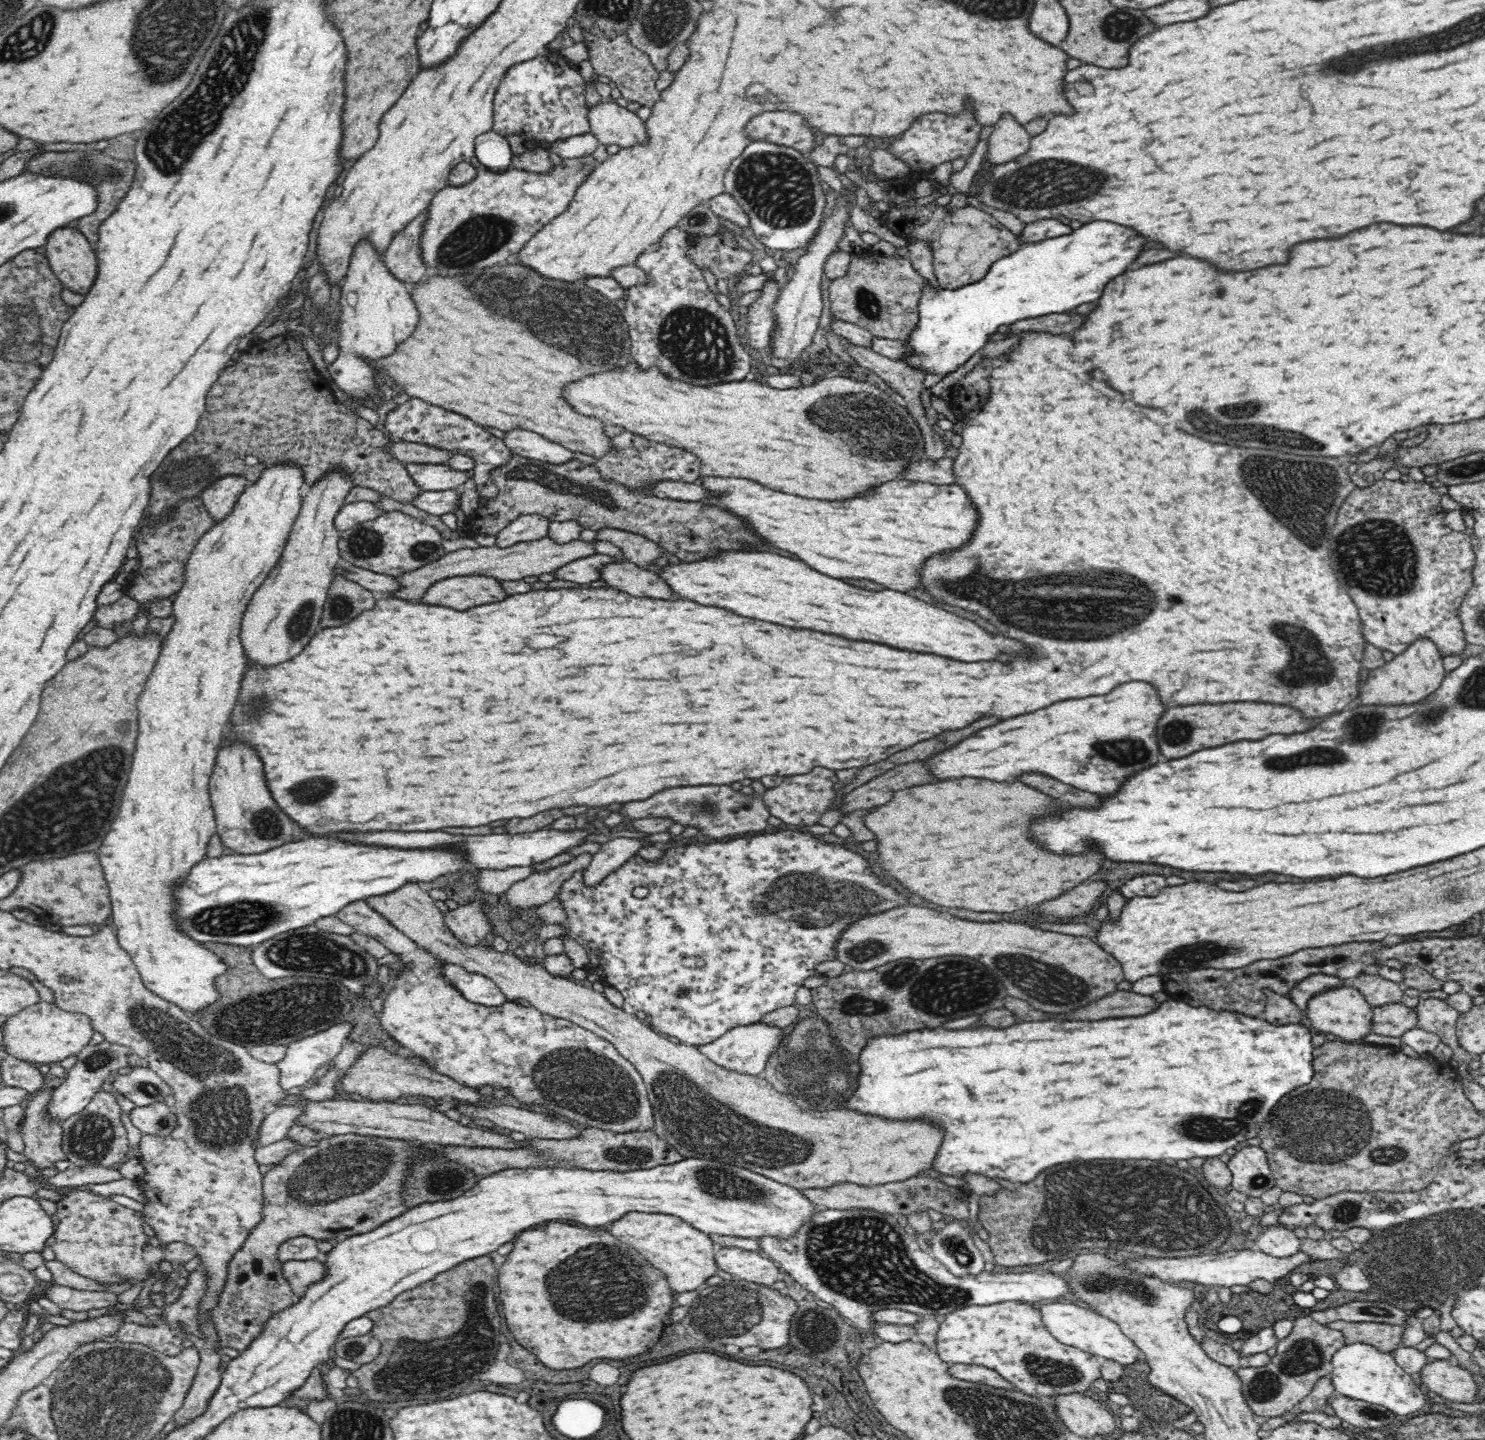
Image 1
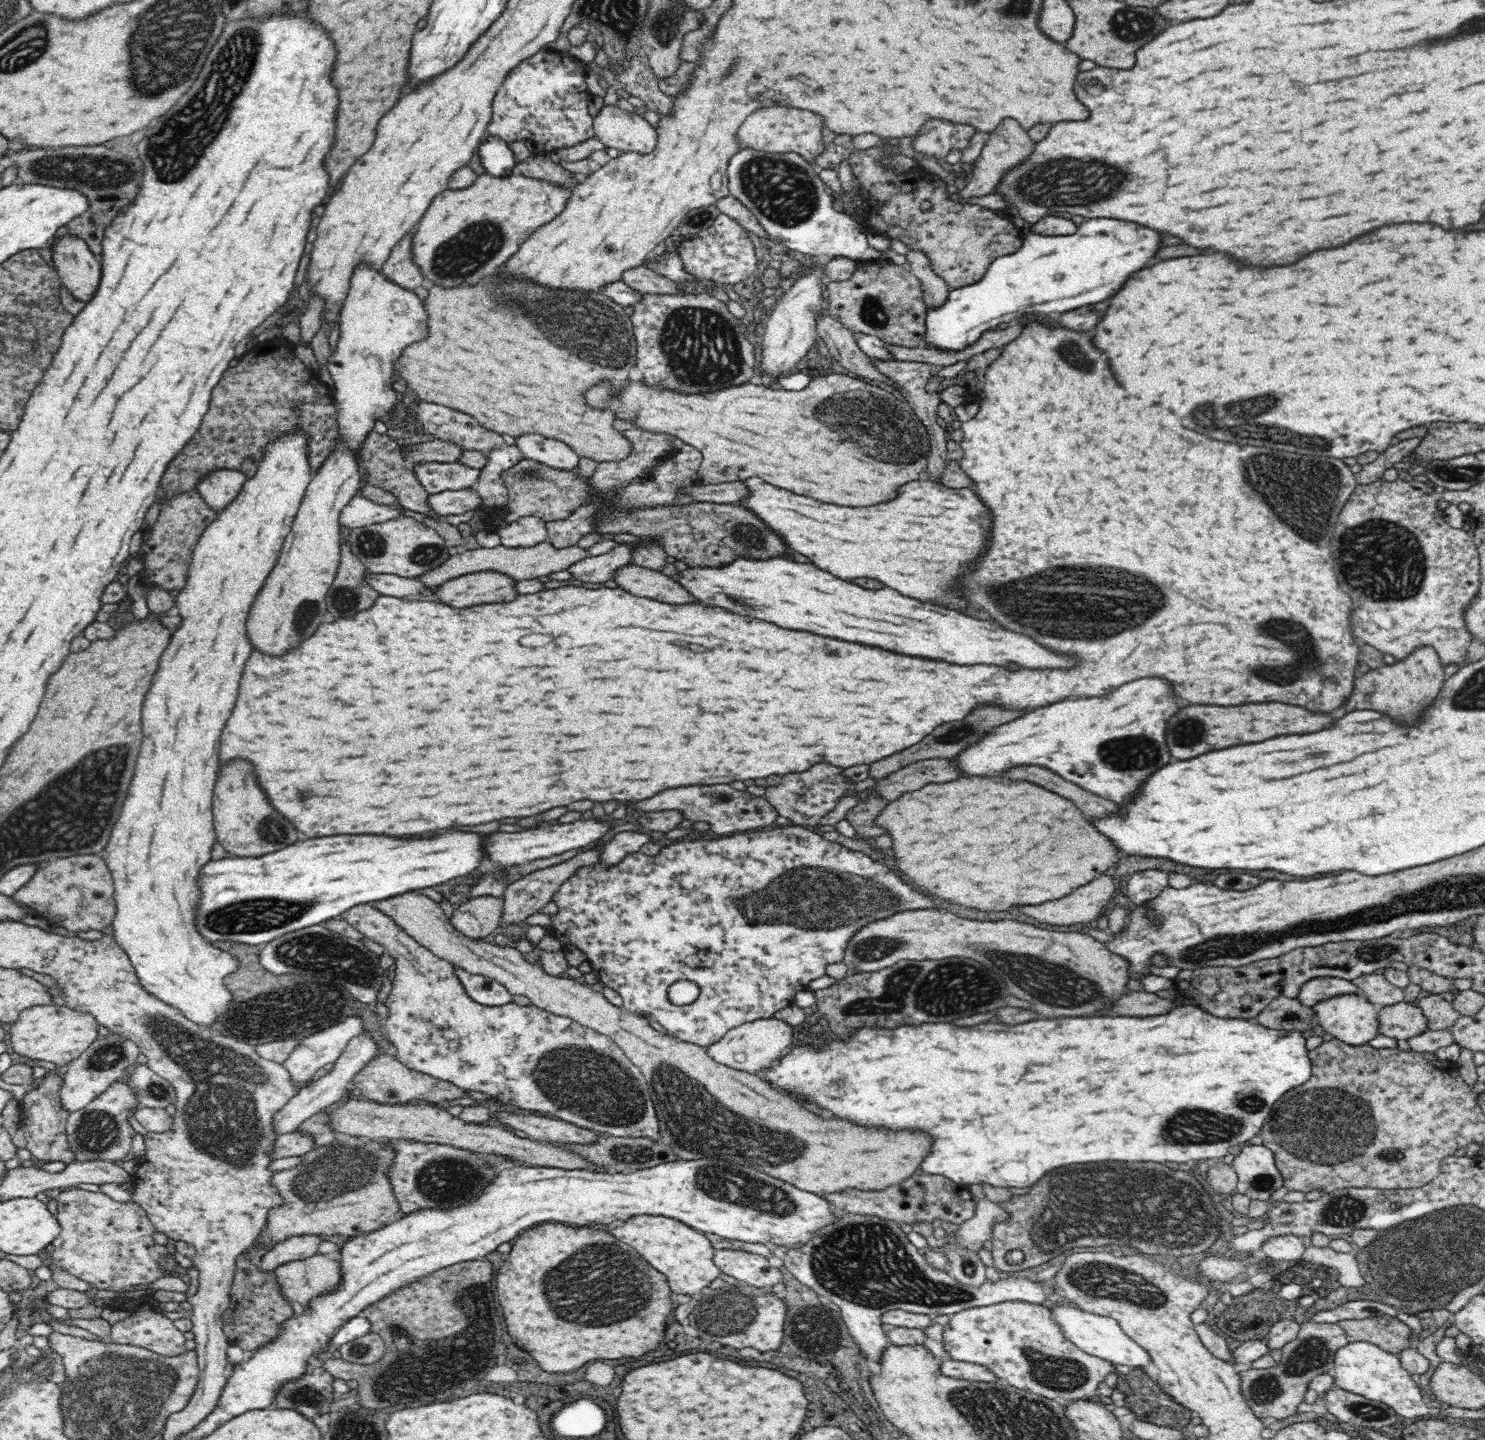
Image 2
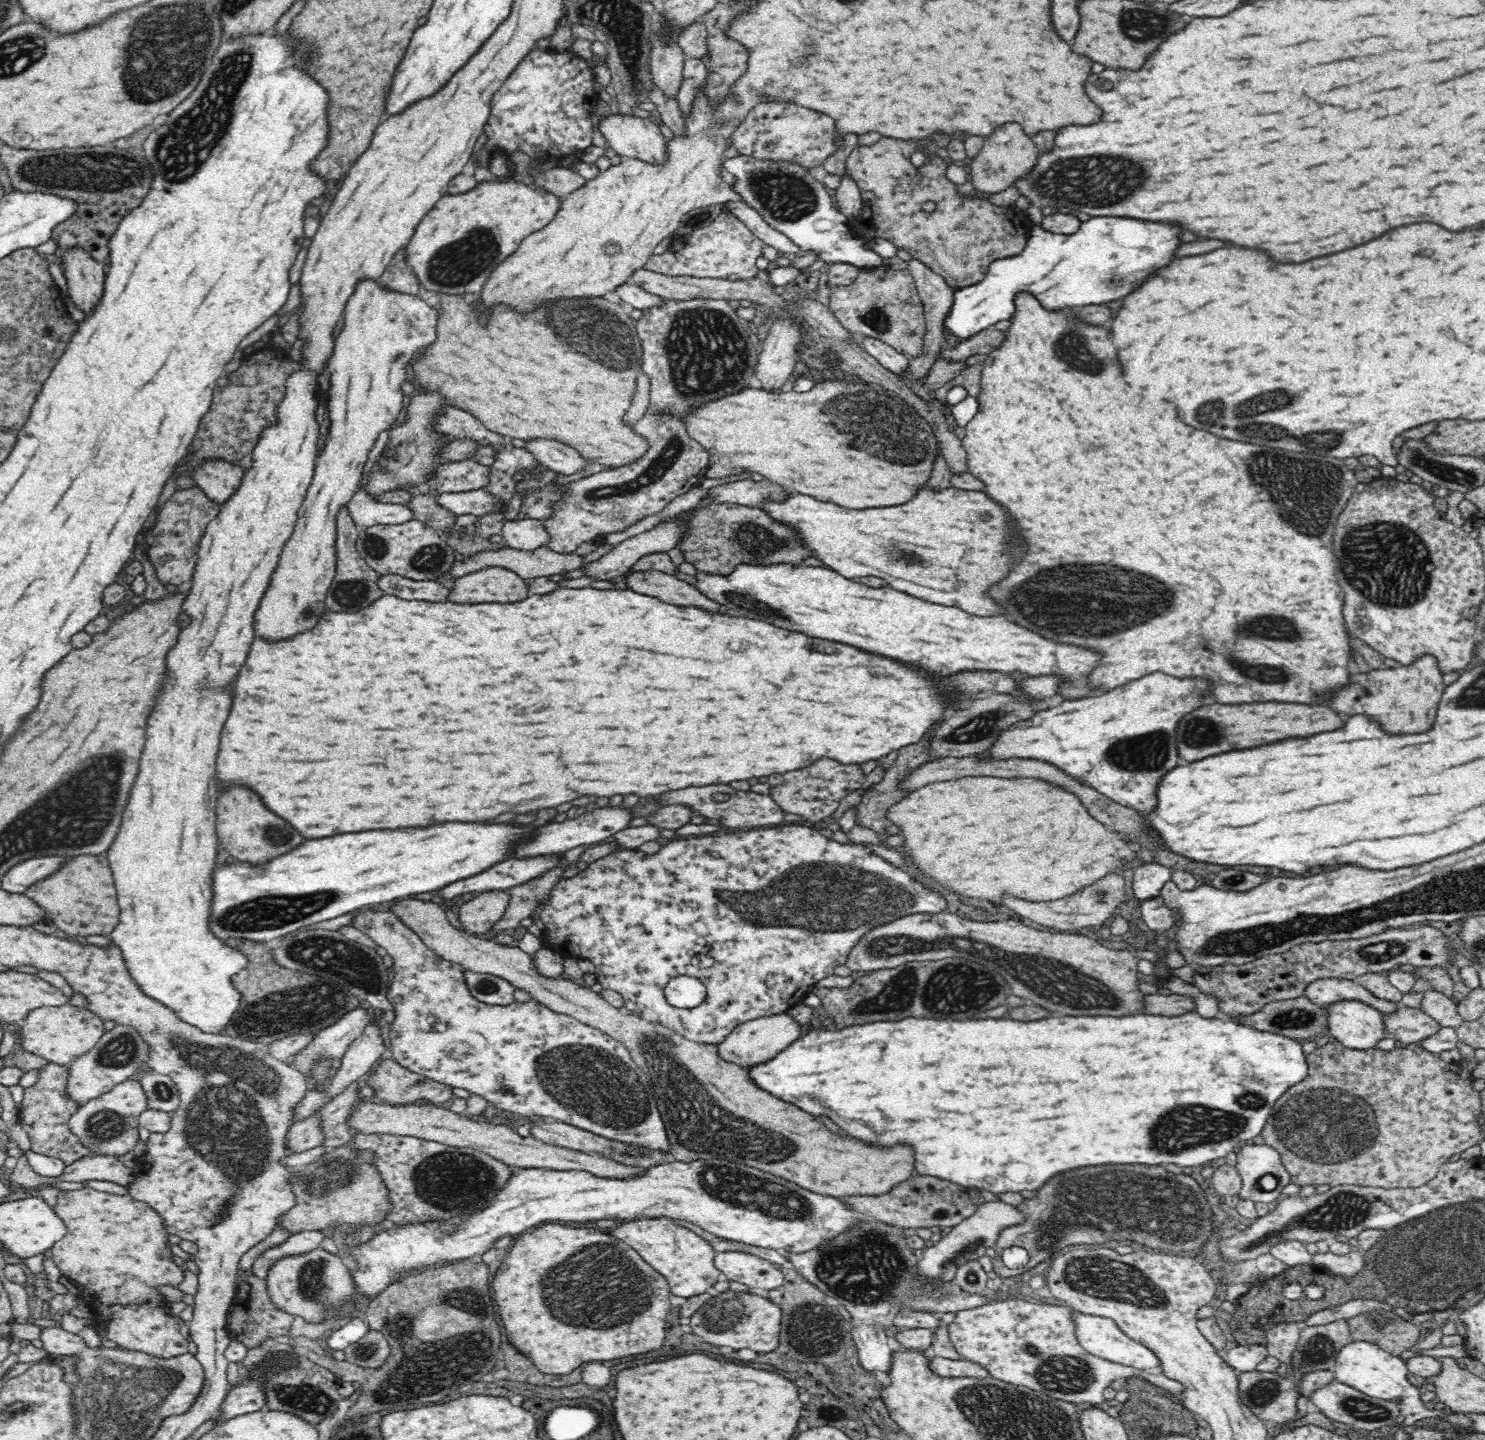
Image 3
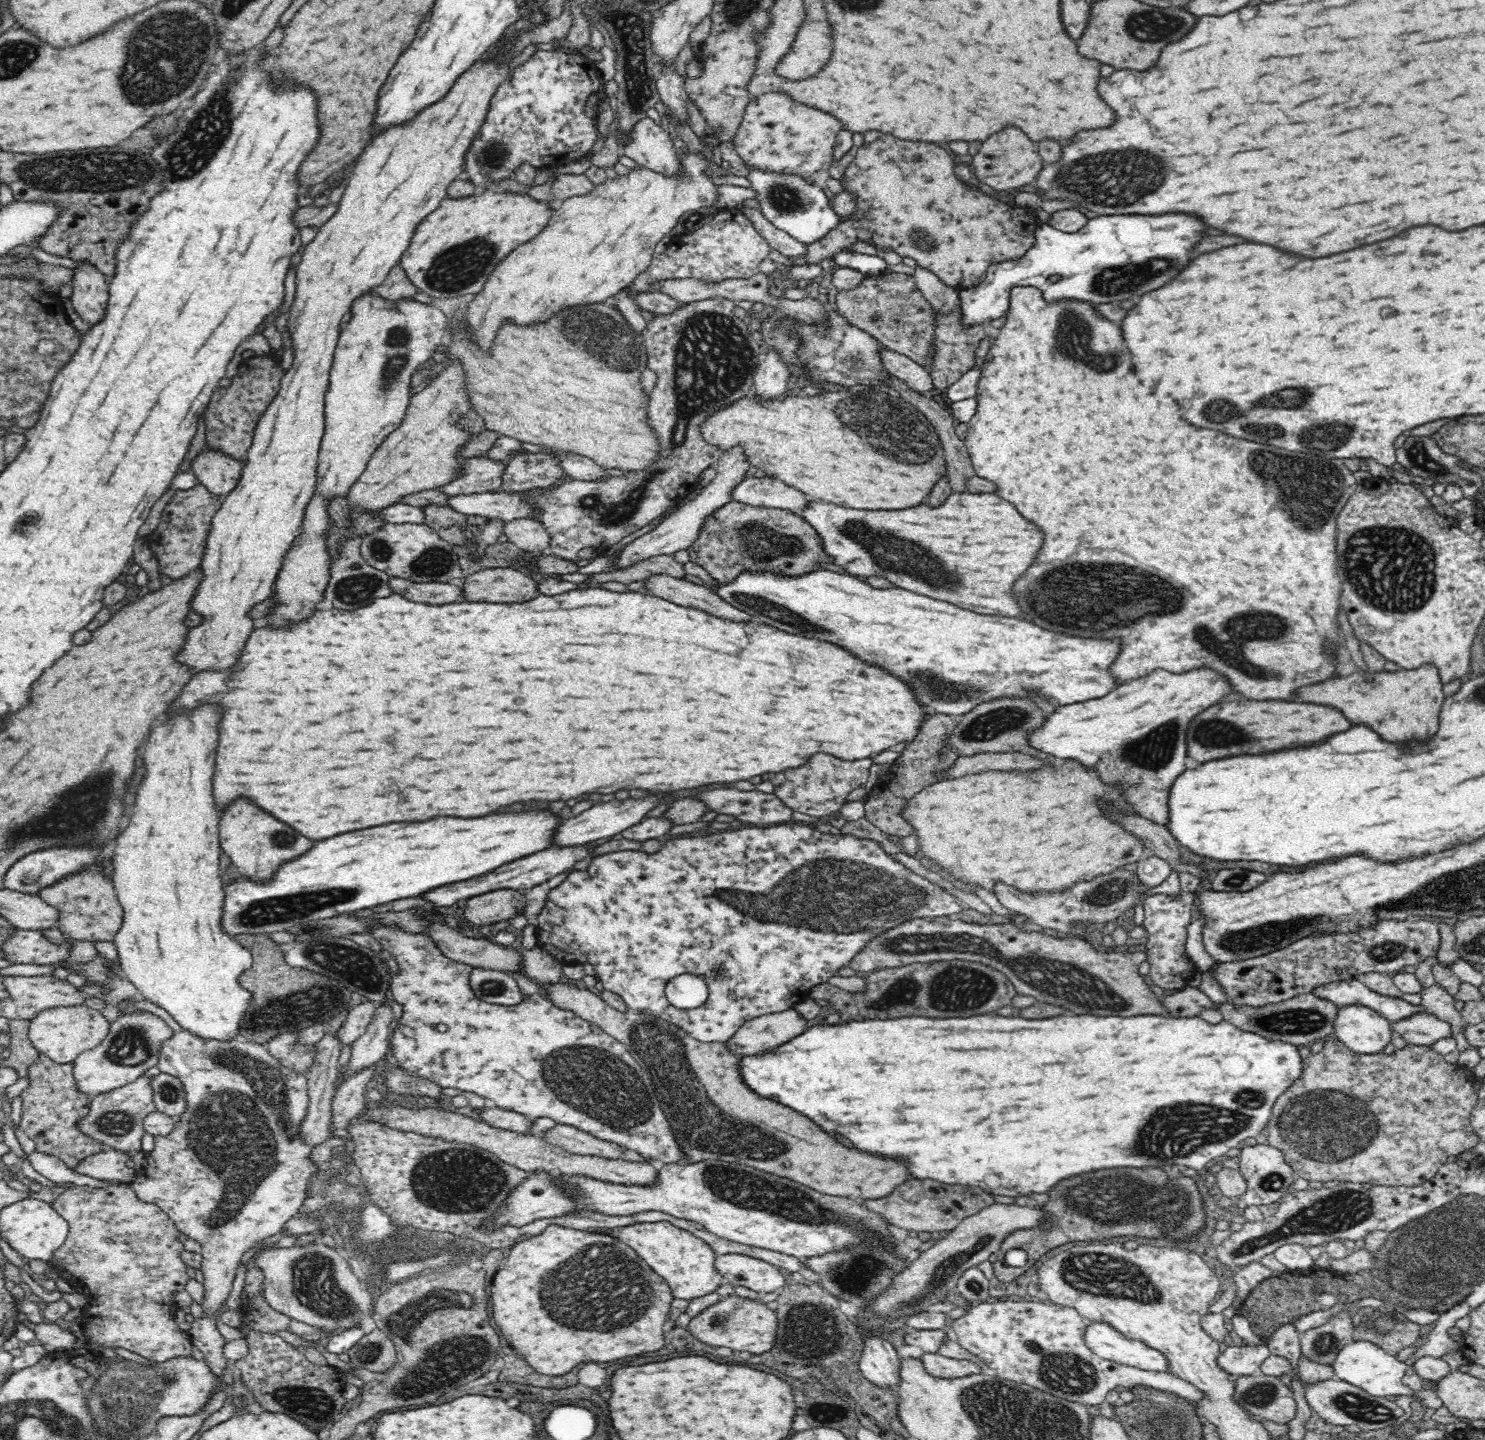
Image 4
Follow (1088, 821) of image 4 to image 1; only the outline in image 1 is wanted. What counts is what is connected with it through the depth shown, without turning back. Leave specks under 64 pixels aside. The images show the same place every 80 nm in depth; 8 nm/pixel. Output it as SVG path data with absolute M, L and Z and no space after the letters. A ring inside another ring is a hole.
M962 778L962 780L946 780L946 782L936 782L936 784L924 784L924 786L914 786L914 788L906 788L906 790L897 790L892 794L890 802L886 802L882 806L875 807L874 812L866 814L864 816L864 824L870 826L870 830L874 832L876 840L878 840L878 866L880 870L896 880L898 884L902 884L910 894L922 898L922 900L928 900L932 904L938 904L938 906L946 906L946 908L966 908L966 910L972 910L972 912L1014 912L1014 910L1022 910L1026 908L1031 910L1030 906L1036 906L1040 902L1046 902L1046 900L1053 900L1060 897L1060 894L1068 892L1070 888L1078 886L1082 880L1090 878L1092 874L1096 874L1100 870L1100 864L1104 862L1104 856L1100 852L1088 852L1084 856L1056 856L1056 854L1050 854L1042 848L1038 848L1034 842L1030 842L1028 838L1028 822L1034 818L1034 816L1042 816L1042 814L1054 814L1054 810L1062 810L1060 808L1062 804L1058 800L1052 800L1050 796L1022 784L1022 782L1012 782L1012 784L998 784L998 782L990 782L990 780L970 780L970 778Z

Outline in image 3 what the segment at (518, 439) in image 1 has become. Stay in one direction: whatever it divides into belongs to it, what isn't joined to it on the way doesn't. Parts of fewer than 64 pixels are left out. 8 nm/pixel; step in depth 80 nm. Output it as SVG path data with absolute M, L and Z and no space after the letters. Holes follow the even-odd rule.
M544 438L524 439L524 450L530 452L542 466L557 474L576 474L584 470L585 459L570 446Z

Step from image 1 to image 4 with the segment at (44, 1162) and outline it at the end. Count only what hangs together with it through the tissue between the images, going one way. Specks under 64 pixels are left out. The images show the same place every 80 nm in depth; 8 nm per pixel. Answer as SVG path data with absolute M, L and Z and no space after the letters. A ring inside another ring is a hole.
M39 1055L37 1063L29 1068L27 1077L30 1085L19 1094L22 1106L18 1124L36 1143L36 1151L57 1156L70 1168L74 1168L86 1156L108 1150L106 1146L93 1142L74 1127L74 1122L88 1112L91 1100L78 1091L72 1075L72 1063L58 1064L47 1056Z

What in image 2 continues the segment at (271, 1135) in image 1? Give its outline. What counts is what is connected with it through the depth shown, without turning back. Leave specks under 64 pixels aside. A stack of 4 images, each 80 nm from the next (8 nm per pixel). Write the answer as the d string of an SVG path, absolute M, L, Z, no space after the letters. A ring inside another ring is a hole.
M364 1033L355 1036L346 1044L344 1052L340 1054L340 1058L333 1062L333 1068L324 1076L316 1081L311 1081L308 1084L303 1084L296 1096L293 1096L288 1103L284 1104L272 1118L272 1131L274 1131L274 1138L281 1134L291 1133L296 1131L296 1128L305 1120L308 1120L312 1115L315 1115L318 1110L326 1108L332 1104L348 1097L348 1090L346 1086L350 1084L350 1078L356 1074L360 1068L366 1066L366 1060L372 1061L376 1054L380 1053L380 1047L376 1041Z

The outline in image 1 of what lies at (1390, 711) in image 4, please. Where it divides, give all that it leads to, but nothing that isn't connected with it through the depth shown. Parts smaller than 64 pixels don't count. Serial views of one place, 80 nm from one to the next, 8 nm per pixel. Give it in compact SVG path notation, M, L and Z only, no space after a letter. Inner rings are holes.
M1416 638L1396 654L1390 662L1371 670L1368 679L1360 686L1362 704L1414 704L1438 688L1444 678L1443 657L1439 648L1429 638Z

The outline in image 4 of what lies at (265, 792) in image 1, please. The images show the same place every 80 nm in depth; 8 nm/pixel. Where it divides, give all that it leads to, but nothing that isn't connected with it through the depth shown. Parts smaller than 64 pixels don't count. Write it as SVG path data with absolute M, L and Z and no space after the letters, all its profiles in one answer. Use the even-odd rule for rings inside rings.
M238 798L236 802L232 802L222 812L220 824L218 824L221 849L231 858L240 875L244 874L254 881L270 879L276 872L278 864L300 856L304 850L308 850L314 844L308 838L304 838L302 834L296 834L296 836L292 836L292 834L296 834L296 830L292 830L284 822L276 820L268 812L262 812L262 808L258 808L248 798Z

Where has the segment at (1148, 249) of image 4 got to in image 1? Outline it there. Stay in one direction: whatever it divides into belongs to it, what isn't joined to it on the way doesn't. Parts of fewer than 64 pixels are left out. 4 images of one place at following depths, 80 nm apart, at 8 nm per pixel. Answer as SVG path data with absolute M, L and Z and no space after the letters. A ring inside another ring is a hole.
M1090 222L1090 224L1084 224L1084 226L1080 226L1078 230L1073 230L1070 234L1066 234L1064 236L1057 236L1054 238L1049 238L1046 240L1038 241L1037 243L1026 243L1022 245L1016 252L1012 254L1000 258L997 260L991 267L990 270L986 273L986 276L983 277L982 280L978 282L967 284L966 286L957 288L957 289L941 289L937 290L933 284L924 280L924 286L922 286L922 292L920 292L920 300L918 300L918 324L912 328L912 332L904 338L904 345L906 345L906 356L904 358L900 358L900 361L904 361L904 363L908 363L910 367L914 367L914 369L918 369L918 371L922 371L924 376L926 374L942 374L943 376L948 375L955 370L958 370L961 366L964 366L976 352L978 352L981 348L984 348L984 345L989 341L989 338L998 332L998 328L1002 326L1002 324L1014 324L1019 320L1024 320L1027 318L1038 318L1039 316L1046 316L1046 314L1062 314L1068 312L1068 310L1072 310L1072 308L1076 308L1076 306L1080 306L1080 304L1086 304L1086 302L1096 302L1098 298L1100 298L1100 294L1102 294L1102 290L1104 290L1104 286L1114 278L1114 276L1118 276L1118 274L1122 274L1134 260L1136 260L1136 256L1140 254L1140 248L1144 246L1146 242L1144 242L1144 238L1140 238L1140 236L1136 236L1134 234L1134 230L1130 230L1130 228L1126 228L1126 226L1120 226L1120 224L1112 224L1112 222Z

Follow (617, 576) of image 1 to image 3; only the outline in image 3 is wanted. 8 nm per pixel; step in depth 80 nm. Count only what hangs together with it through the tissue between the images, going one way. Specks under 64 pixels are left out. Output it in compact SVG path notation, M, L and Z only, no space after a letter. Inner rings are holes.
M643 569L629 571L628 574L624 574L624 582L626 588L634 590L634 592L656 596L658 600L666 600L670 604L700 606L704 610L722 612L722 614L728 612L728 608L718 606L714 600L708 600L702 596L694 585L662 571Z

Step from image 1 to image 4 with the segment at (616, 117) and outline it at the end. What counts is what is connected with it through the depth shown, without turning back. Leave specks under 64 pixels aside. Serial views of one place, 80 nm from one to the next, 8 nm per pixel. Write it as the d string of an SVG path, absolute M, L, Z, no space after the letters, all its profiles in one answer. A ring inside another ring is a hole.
M644 117L626 132L617 126L615 137L621 154L630 157L637 164L670 177L680 170L676 147L670 135L660 127L660 123Z

